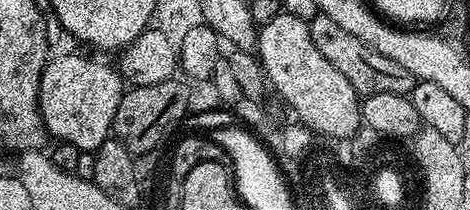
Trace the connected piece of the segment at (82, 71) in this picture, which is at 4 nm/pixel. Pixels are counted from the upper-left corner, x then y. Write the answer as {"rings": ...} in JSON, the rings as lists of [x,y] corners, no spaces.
{"rings":[[[80,54],[49,57],[40,81],[40,111],[44,126],[53,139],[69,142],[80,150],[95,152],[112,134],[114,112],[126,83],[115,69],[104,62],[83,58]]]}

